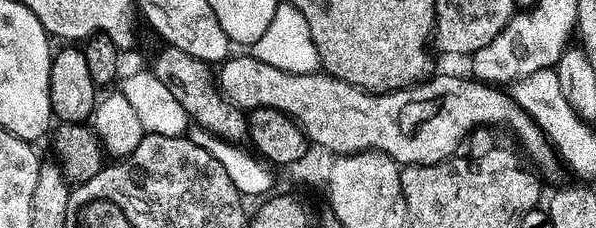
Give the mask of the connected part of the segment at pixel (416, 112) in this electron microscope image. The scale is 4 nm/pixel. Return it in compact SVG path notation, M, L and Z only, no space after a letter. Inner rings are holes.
M253 56L247 58L229 57L218 70L218 85L225 98L245 112L260 109L276 110L291 118L297 125L303 127L309 143L313 147L321 146L329 150L332 156L347 156L349 154L385 154L401 167L433 166L455 157L466 138L474 128L494 126L506 128L524 148L527 159L540 166L546 172L552 172L560 164L551 142L542 132L539 125L524 109L517 105L509 93L491 85L485 85L475 79L433 77L431 80L413 86L411 90L396 90L393 94L370 94L356 86L346 84L342 80L331 77L323 72L308 75L294 75L290 72L264 64Z

